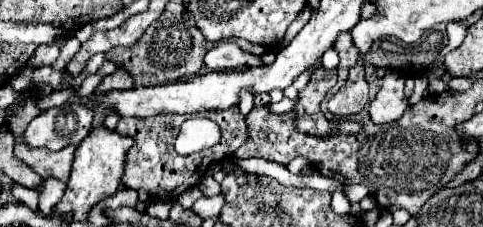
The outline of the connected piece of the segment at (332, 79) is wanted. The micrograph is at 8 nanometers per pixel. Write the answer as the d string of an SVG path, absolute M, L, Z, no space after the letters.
M323 66L311 72L309 84L299 92L299 102L295 106L297 112L297 128L309 134L325 134L335 126L323 116L319 104L327 94L327 88L337 84L337 70L325 70Z

